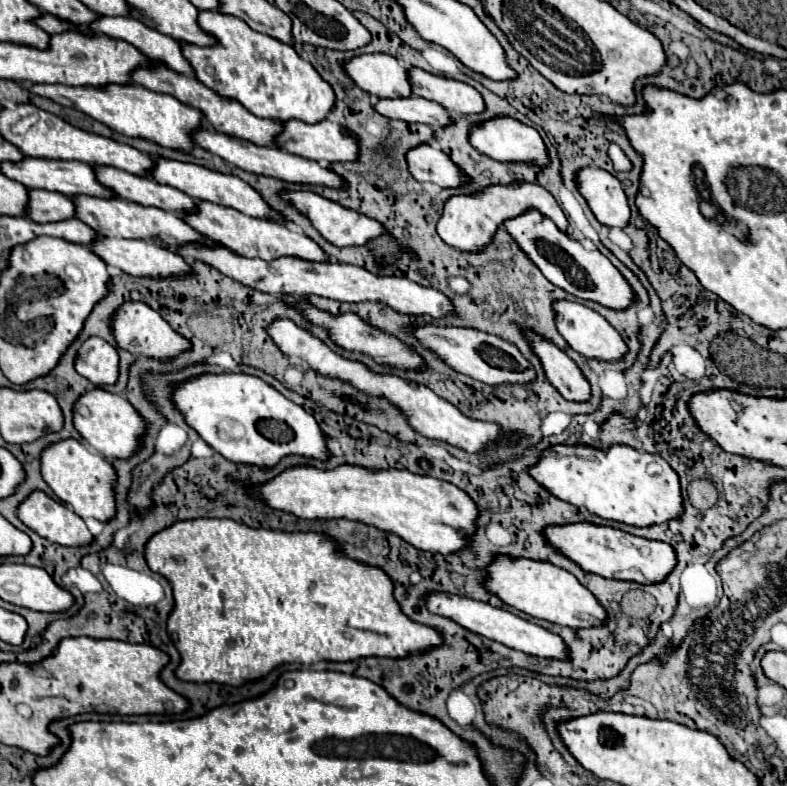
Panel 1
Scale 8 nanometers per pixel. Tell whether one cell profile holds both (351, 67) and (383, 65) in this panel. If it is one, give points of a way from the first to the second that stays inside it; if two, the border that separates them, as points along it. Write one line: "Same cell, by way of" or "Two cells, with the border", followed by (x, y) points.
Same cell, by way of (367, 60)

